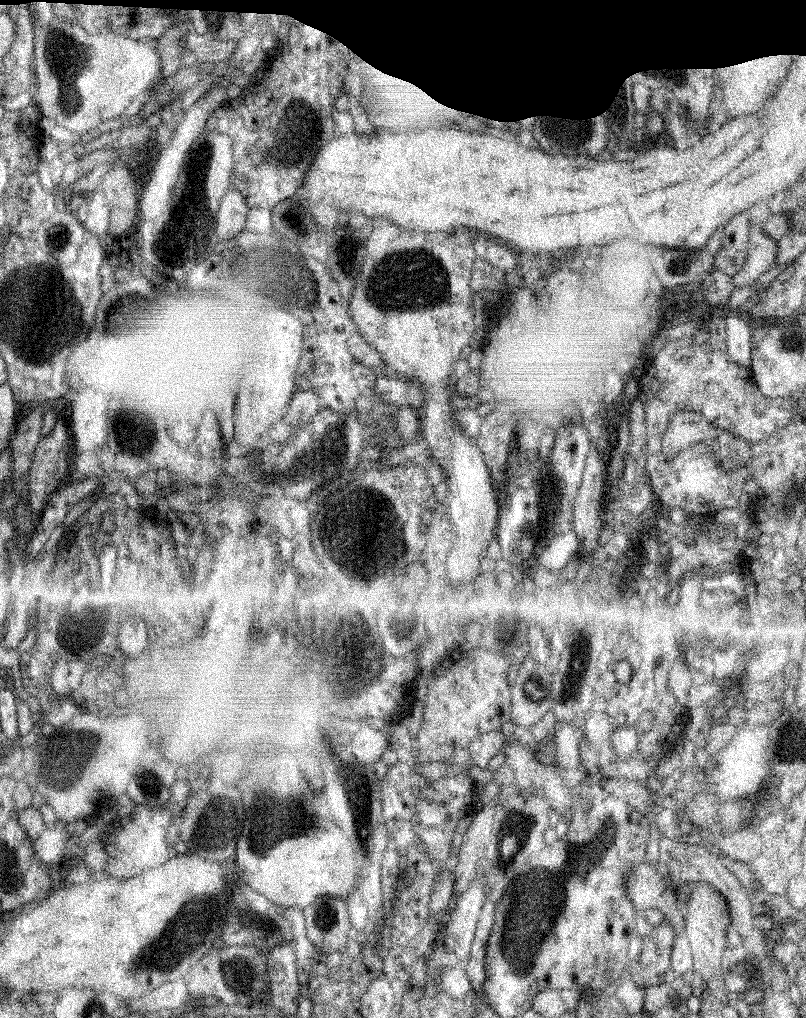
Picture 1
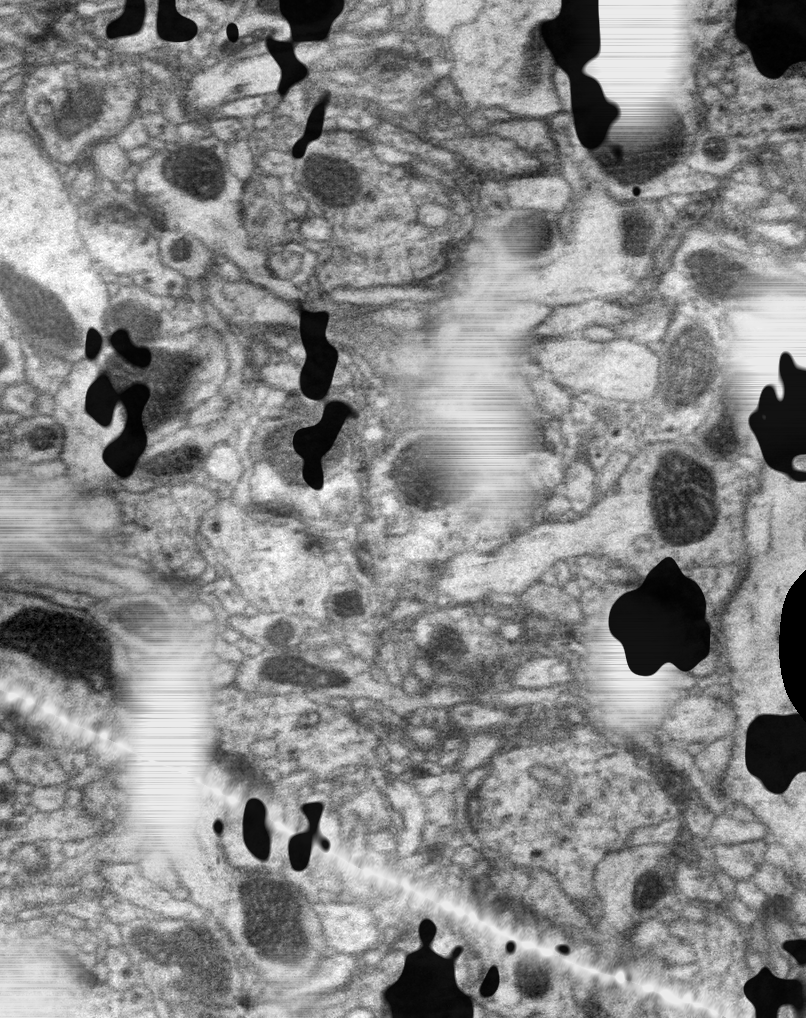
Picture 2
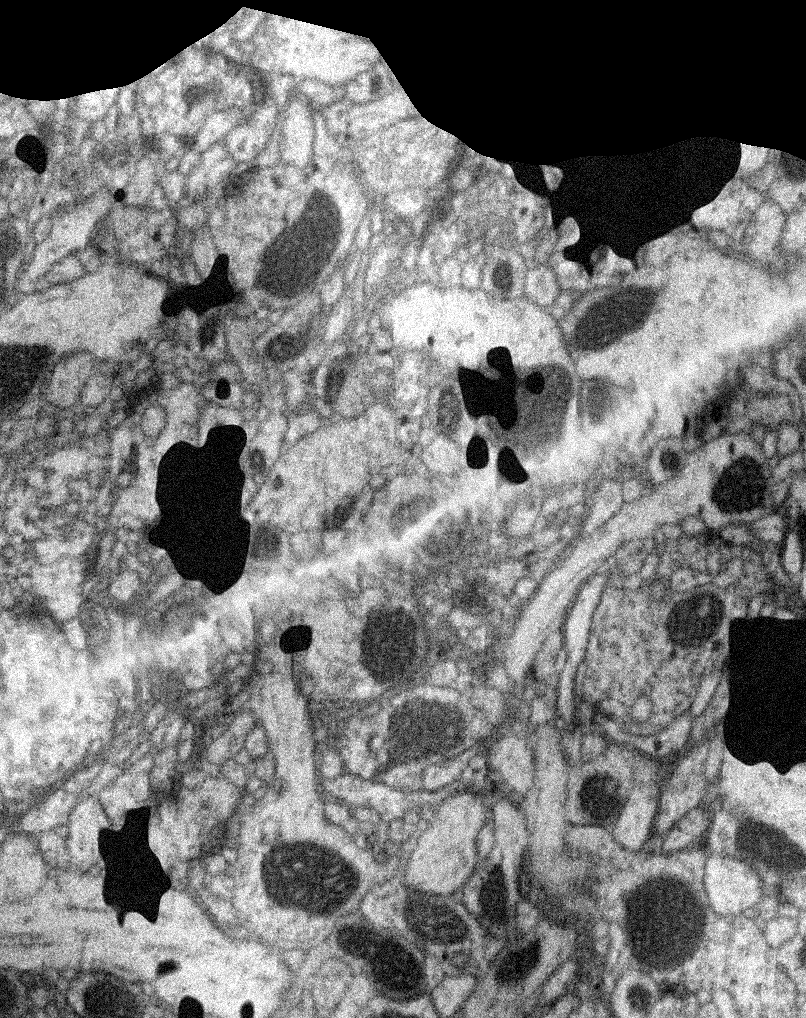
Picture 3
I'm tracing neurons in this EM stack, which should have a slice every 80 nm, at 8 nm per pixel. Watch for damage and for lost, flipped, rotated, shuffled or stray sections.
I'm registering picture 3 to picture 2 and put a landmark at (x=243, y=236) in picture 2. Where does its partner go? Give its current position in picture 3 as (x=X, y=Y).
(x=667, y=517)

